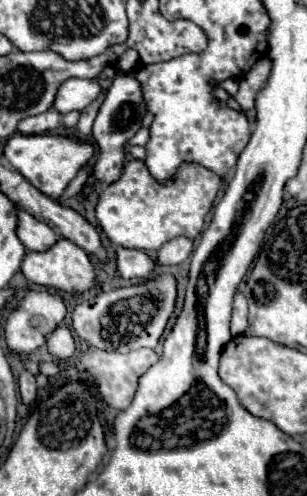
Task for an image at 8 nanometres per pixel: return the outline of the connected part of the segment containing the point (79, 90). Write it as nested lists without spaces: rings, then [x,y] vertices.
[[[69,78],[59,86],[55,108],[61,114],[67,114],[71,110],[83,110],[91,102],[97,100],[101,94],[101,82],[99,80],[81,80],[81,78]]]

